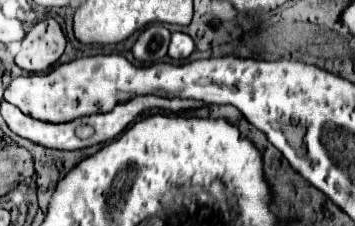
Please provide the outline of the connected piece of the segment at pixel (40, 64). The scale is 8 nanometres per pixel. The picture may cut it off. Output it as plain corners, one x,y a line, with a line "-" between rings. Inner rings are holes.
54,18
36,22
24,36
16,64
28,72
44,72
58,62
66,48
66,38

